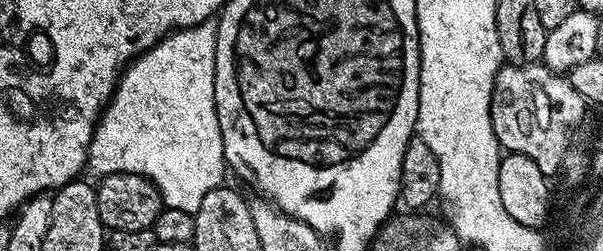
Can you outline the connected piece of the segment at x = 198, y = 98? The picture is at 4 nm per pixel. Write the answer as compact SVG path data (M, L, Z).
M210 19L170 33L159 44L152 45L146 53L130 61L89 144L88 172L96 175L134 173L146 177L161 192L164 208L197 213L207 191L218 188L227 174L223 135L219 131L219 115L215 107L216 50L217 21Z

